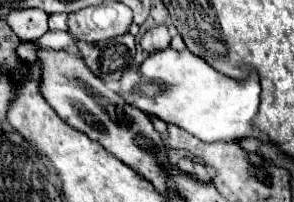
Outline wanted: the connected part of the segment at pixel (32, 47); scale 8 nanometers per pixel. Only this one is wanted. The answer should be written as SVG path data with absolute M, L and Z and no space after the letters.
M22 42L22 44L18 46L16 54L18 54L18 58L34 64L34 62L36 62L36 56L38 56L38 48L40 48L38 42L26 42L26 44Z

